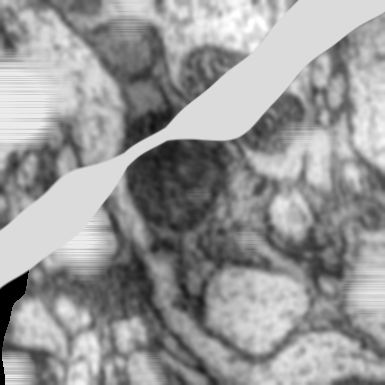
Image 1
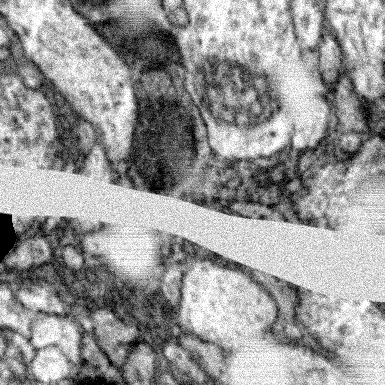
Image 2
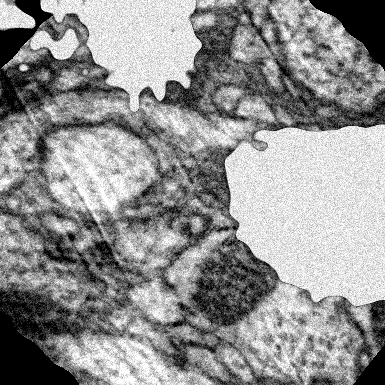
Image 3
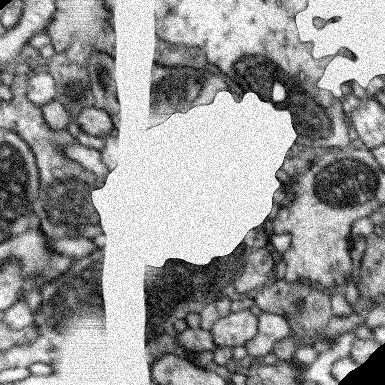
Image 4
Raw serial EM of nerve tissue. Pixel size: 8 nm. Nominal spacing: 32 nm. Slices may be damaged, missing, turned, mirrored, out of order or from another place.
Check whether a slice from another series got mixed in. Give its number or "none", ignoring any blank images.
4

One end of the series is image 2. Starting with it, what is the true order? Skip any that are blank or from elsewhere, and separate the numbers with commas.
2, 1, 3

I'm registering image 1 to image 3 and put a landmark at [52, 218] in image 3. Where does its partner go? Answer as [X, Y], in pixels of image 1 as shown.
[328, 296]

